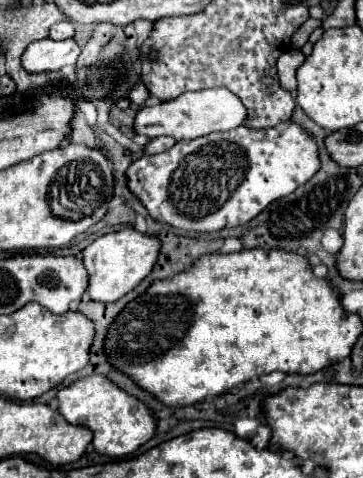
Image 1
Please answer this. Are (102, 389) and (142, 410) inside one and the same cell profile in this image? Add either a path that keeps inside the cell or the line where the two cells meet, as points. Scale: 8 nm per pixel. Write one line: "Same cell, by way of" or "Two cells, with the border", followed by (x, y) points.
Same cell, by way of (120, 398)

